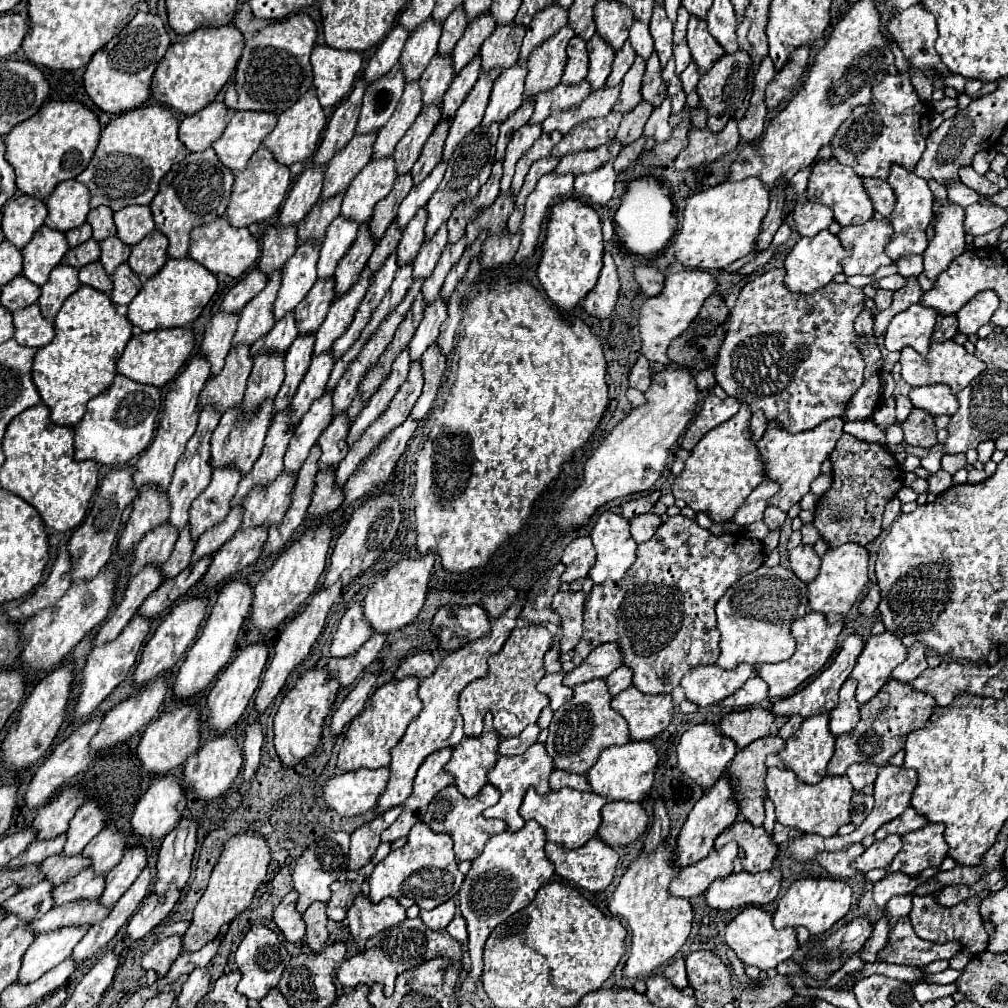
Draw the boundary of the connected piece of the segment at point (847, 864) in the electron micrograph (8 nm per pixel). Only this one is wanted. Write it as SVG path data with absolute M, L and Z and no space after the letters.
M854 843L850 845L846 851L836 851L836 853L828 853L828 851L820 851L816 855L816 861L830 873L836 877L850 877L856 873L856 869L852 869L852 861L862 855L866 851L866 847L862 843Z

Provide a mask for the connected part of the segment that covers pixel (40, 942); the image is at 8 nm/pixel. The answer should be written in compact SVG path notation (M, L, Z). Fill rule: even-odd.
M82 925L82 927L64 927L58 931L38 935L22 959L18 981L32 983L46 971L60 965L64 959L72 955L74 945L86 935L86 931L88 931L86 925Z

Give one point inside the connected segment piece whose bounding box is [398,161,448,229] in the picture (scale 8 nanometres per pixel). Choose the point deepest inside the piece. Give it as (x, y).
(418, 197)

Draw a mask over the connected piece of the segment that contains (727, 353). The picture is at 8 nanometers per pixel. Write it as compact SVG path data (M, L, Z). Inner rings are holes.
M770 269L766 271L764 275L756 277L754 281L746 283L742 289L740 289L740 297L734 305L734 309L730 311L730 317L728 317L728 325L726 325L726 337L724 337L724 343L718 351L718 359L716 359L716 383L728 393L728 397L734 397L736 401L744 401L748 403L750 411L764 411L766 419L768 421L778 421L788 433L800 433L800 431L810 431L814 427L818 427L822 421L826 419L832 419L832 417L842 417L844 411L846 411L846 405L850 403L852 395L860 389L864 377L864 361L862 361L862 355L854 343L856 339L856 333L854 333L854 319L856 315L864 309L864 293L862 289L858 287L852 287L850 283L830 283L826 287L820 287L818 291L810 293L810 295L802 295L802 293L790 293L786 289L786 285L782 283L784 279L784 271L782 269Z

